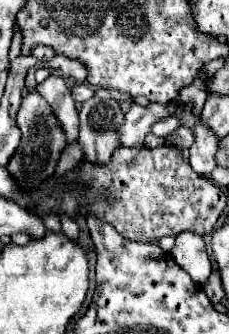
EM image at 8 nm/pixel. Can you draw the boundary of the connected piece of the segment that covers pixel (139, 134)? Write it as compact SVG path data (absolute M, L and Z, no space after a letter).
M132 104L124 124L120 126L120 142L122 146L144 146L144 138L150 132L150 126L158 120L164 120L174 114L174 104L150 104L142 108Z

